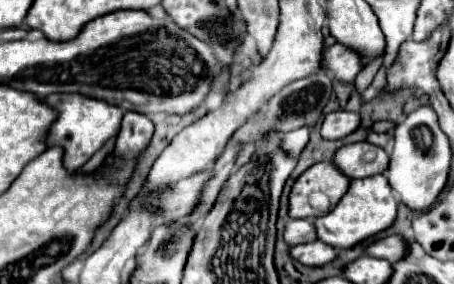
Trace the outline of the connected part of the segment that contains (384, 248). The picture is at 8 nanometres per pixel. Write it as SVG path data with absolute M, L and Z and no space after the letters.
M390 235L386 239L380 239L368 247L368 255L388 259L390 263L398 263L408 255L408 237L406 235Z

